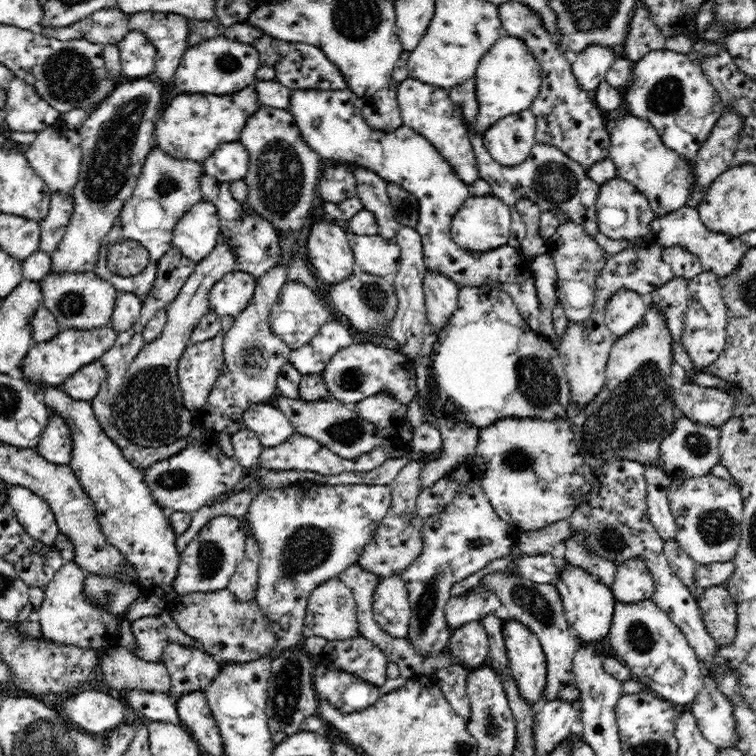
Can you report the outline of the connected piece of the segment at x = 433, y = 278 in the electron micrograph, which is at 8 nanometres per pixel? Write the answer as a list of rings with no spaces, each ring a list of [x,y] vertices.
[[[428,271],[424,276],[423,291],[427,308],[427,330],[439,333],[448,325],[457,309],[459,286],[440,273]]]

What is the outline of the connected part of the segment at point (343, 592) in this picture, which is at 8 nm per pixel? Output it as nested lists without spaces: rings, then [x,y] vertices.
[[[331,578],[317,586],[308,597],[303,628],[304,638],[324,637],[327,641],[360,637],[353,592],[339,579]]]

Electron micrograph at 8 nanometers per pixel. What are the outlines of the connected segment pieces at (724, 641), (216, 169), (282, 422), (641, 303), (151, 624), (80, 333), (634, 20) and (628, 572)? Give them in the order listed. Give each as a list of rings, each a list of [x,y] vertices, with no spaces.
[[[726,586],[704,589],[697,603],[711,637],[719,646],[730,646],[737,633],[737,612],[736,601]]]
[[[240,141],[225,142],[203,160],[204,174],[220,182],[242,180],[248,172],[248,149]]]
[[[258,403],[243,414],[244,426],[250,429],[263,447],[272,448],[286,442],[294,433],[290,419],[273,404]]]
[[[620,288],[604,306],[606,327],[619,338],[625,336],[641,324],[647,306],[646,296]]]
[[[169,612],[131,621],[130,628],[136,643],[133,655],[146,662],[158,661],[168,642],[201,648],[200,642],[180,630]]]
[[[97,327],[91,330],[62,330],[55,338],[47,342],[33,344],[16,374],[28,384],[61,387],[63,382],[77,370],[99,360],[100,356],[116,342],[117,334],[117,331],[111,327]]]
[[[639,1],[629,22],[627,37],[619,51],[628,60],[636,62],[652,50],[664,49],[666,39],[652,21],[648,7]]]
[[[632,557],[617,565],[610,588],[616,601],[635,603],[652,598],[655,584],[644,559]]]

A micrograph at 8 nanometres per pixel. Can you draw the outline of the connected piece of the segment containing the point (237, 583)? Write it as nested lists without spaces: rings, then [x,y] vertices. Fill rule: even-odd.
[[[252,534],[246,537],[245,557],[231,576],[227,589],[236,599],[246,602],[256,596],[261,550]]]

